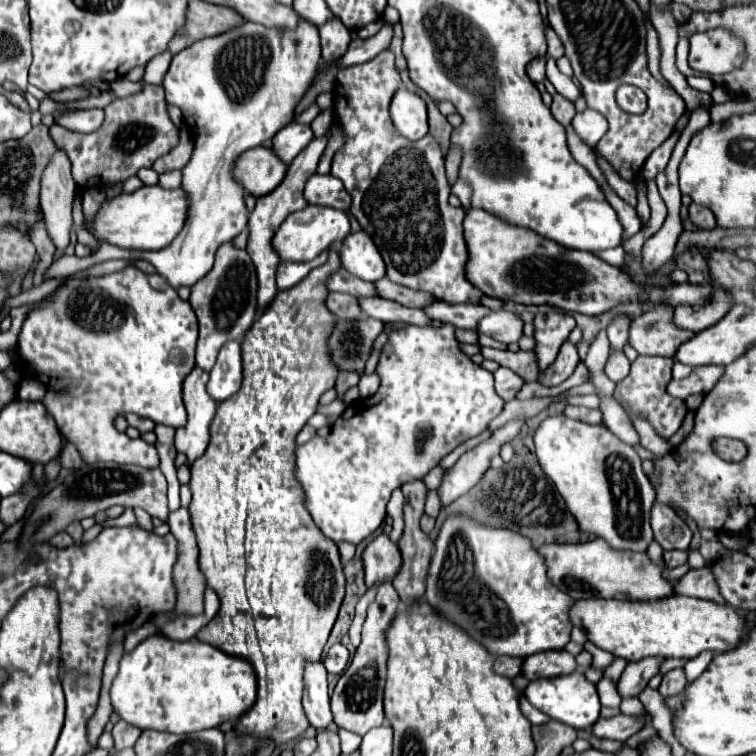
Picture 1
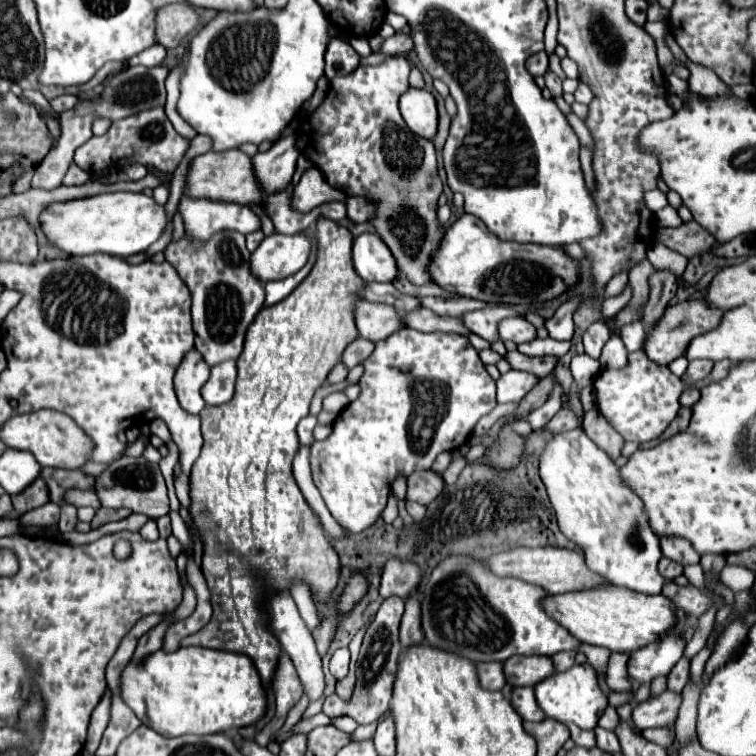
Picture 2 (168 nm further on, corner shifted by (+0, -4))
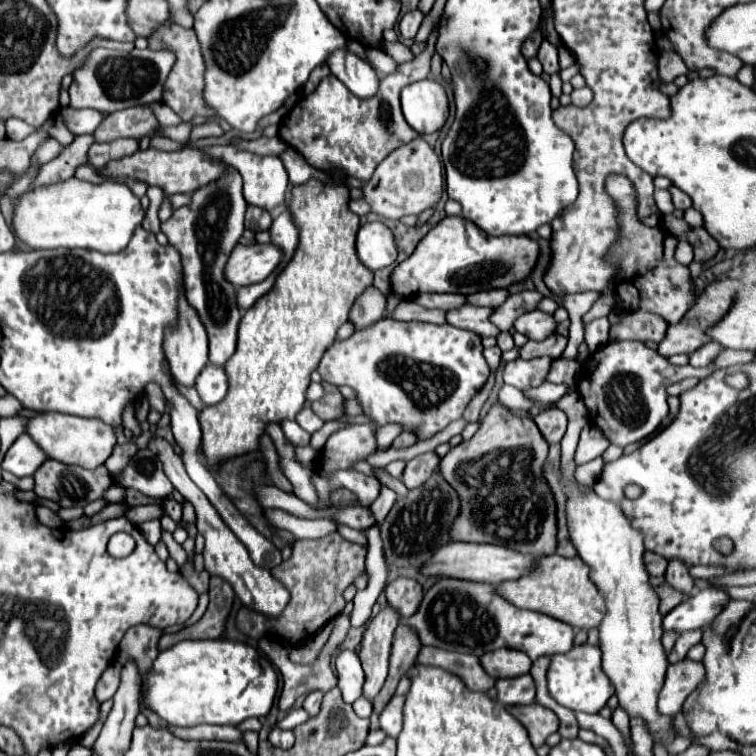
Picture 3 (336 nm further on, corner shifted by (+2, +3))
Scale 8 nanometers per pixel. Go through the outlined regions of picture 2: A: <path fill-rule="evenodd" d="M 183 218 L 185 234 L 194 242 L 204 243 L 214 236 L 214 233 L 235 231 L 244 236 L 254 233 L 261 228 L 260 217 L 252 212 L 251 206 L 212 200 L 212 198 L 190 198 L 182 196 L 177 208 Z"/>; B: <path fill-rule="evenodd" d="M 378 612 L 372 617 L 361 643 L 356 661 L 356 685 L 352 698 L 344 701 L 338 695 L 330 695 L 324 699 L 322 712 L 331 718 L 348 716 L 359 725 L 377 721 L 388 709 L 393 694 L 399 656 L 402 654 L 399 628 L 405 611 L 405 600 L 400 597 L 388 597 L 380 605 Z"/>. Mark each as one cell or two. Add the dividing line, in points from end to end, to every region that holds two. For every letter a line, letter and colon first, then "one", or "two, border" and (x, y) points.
A: one
B: one

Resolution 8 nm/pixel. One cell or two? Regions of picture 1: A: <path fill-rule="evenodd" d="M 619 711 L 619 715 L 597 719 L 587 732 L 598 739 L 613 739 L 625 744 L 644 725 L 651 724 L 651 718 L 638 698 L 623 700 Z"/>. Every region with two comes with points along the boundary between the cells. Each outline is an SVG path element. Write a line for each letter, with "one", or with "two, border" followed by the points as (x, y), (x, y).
A: two, border (621, 713), (643, 718), (646, 713)

